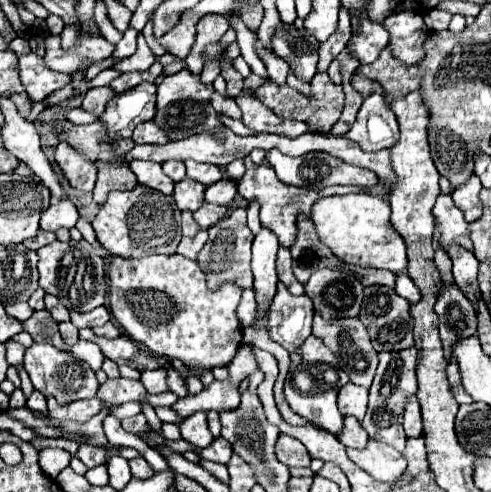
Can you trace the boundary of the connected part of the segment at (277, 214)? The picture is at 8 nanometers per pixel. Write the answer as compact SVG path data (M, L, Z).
M246 161L246 173L244 177L238 181L238 193L246 199L246 201L256 201L260 205L260 221L262 225L270 227L276 235L280 245L290 247L296 239L296 217L300 213L310 213L312 205L320 199L320 191L312 191L312 189L300 189L300 187L290 187L286 183L282 183L274 169L266 163L254 165L252 161Z

